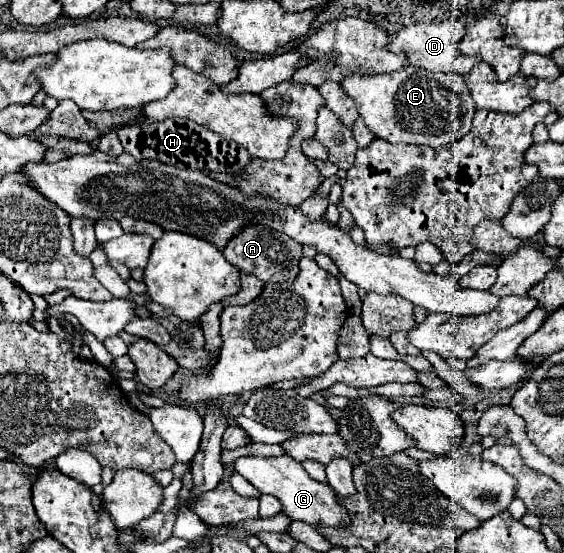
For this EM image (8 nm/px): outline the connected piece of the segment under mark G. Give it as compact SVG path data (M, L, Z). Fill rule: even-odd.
M281 455L281 457L239 457L233 463L233 467L257 491L277 497L283 505L283 513L291 521L303 521L311 527L337 527L337 529L351 525L349 513L337 501L337 495L331 489L331 485L311 479L309 473L303 469L303 465L297 463L289 455Z

